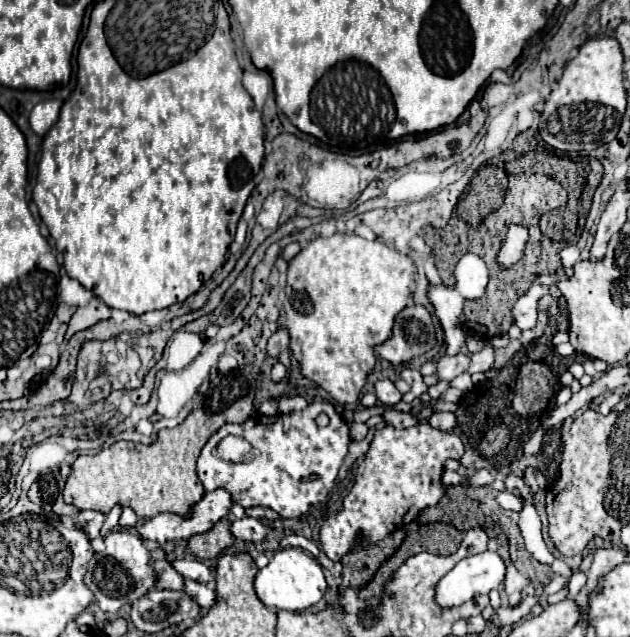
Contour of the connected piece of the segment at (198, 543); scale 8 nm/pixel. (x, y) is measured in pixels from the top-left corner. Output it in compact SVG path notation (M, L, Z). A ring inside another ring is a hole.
M221 519L207 533L193 535L187 541L187 551L199 559L213 559L213 557L219 557L223 553L223 549L227 549L229 545L233 545L229 521Z

